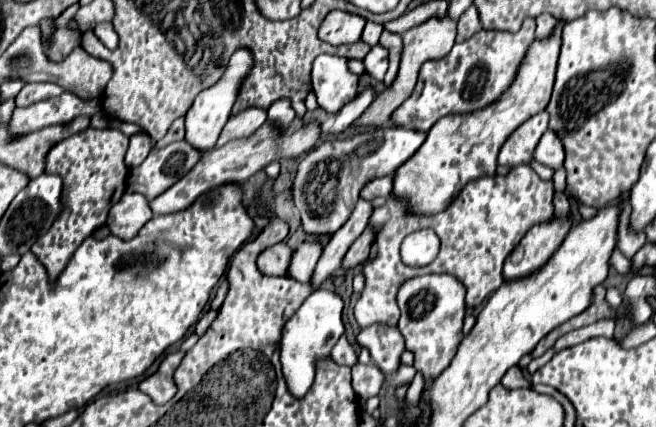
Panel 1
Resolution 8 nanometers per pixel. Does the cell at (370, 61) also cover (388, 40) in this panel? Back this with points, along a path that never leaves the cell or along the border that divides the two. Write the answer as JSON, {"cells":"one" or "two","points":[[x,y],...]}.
{"cells":"two","points":[[379,45],[386,48],[386,50],[389,52],[389,66],[383,82]]}

